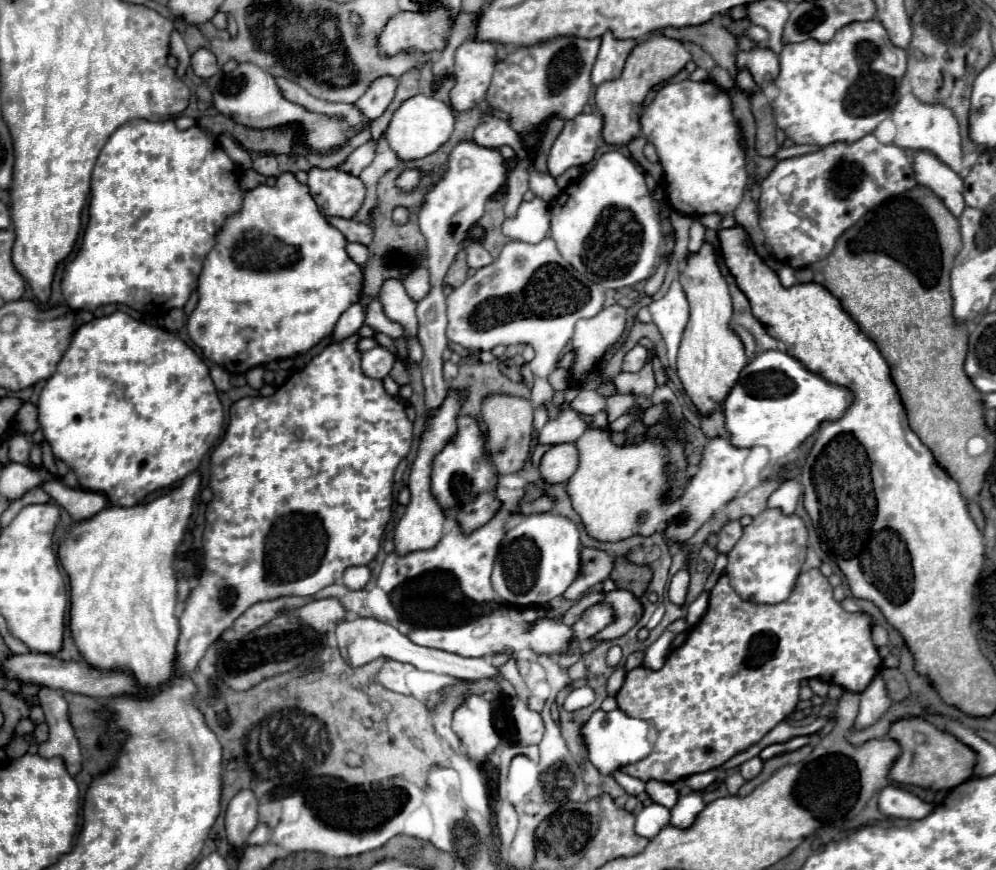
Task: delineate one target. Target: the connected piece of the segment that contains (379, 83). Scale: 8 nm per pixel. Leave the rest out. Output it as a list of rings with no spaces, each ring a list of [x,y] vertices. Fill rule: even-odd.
[[[393,75],[375,77],[369,83],[365,95],[355,105],[359,107],[359,111],[367,119],[377,119],[387,109],[387,105],[391,103],[391,99],[395,95],[395,89],[397,89],[397,81],[395,81]]]

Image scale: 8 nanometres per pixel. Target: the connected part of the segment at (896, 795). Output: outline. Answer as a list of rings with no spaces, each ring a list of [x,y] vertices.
[[[889,785],[879,793],[879,811],[887,817],[919,821],[933,811],[933,805],[919,799],[915,793],[907,789]]]

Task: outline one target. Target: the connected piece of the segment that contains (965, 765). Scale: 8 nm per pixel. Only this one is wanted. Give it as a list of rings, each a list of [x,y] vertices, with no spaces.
[[[907,719],[897,721],[891,731],[889,739],[897,741],[901,747],[901,755],[893,763],[889,771],[889,779],[903,783],[903,785],[921,785],[933,791],[941,789],[953,789],[961,785],[963,781],[971,779],[973,767],[975,767],[975,751],[961,743],[955,735],[937,729],[925,719]]]

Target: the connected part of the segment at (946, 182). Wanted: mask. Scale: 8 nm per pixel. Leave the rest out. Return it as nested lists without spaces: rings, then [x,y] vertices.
[[[919,151],[915,153],[913,167],[917,173],[917,181],[927,185],[953,213],[953,217],[961,217],[965,199],[963,199],[963,179],[951,171],[945,163],[941,163],[935,155]]]

